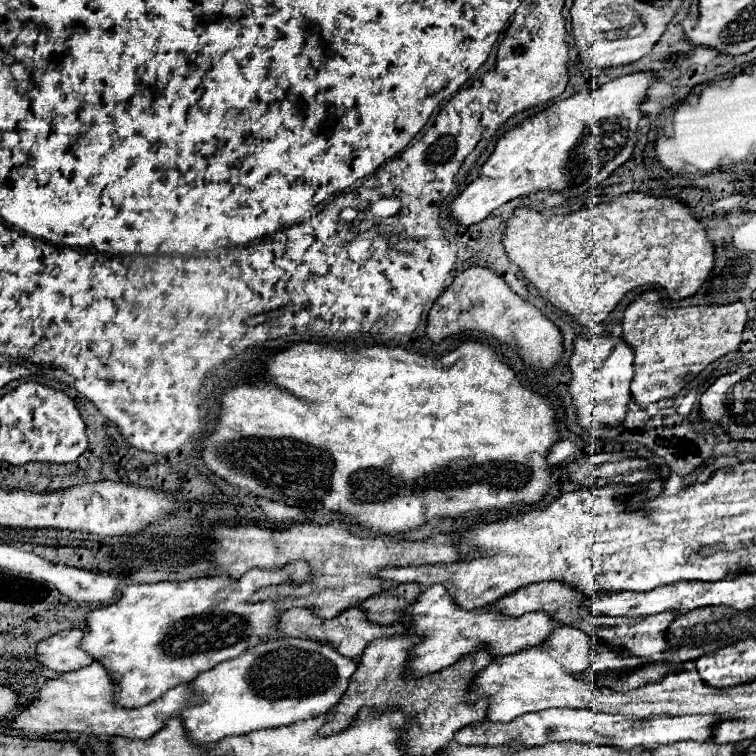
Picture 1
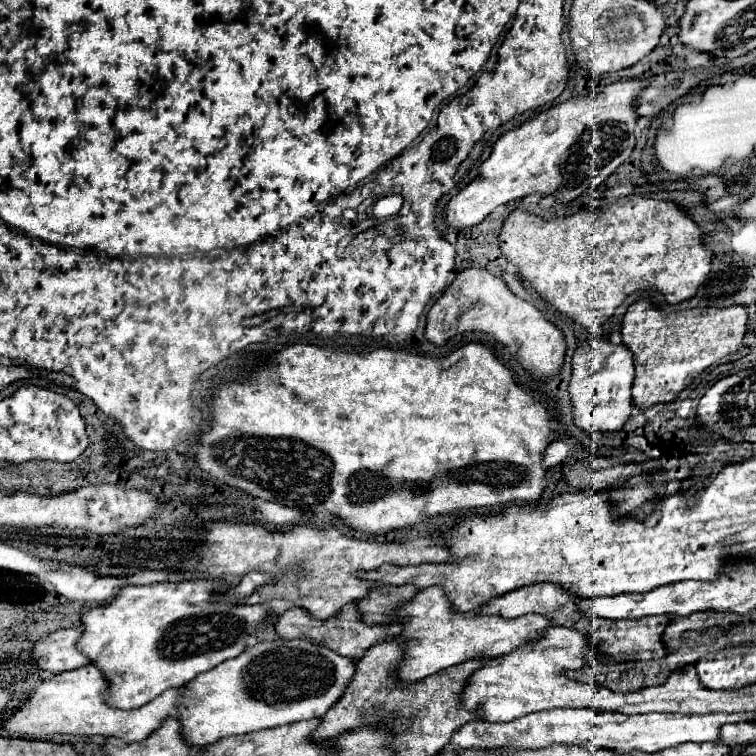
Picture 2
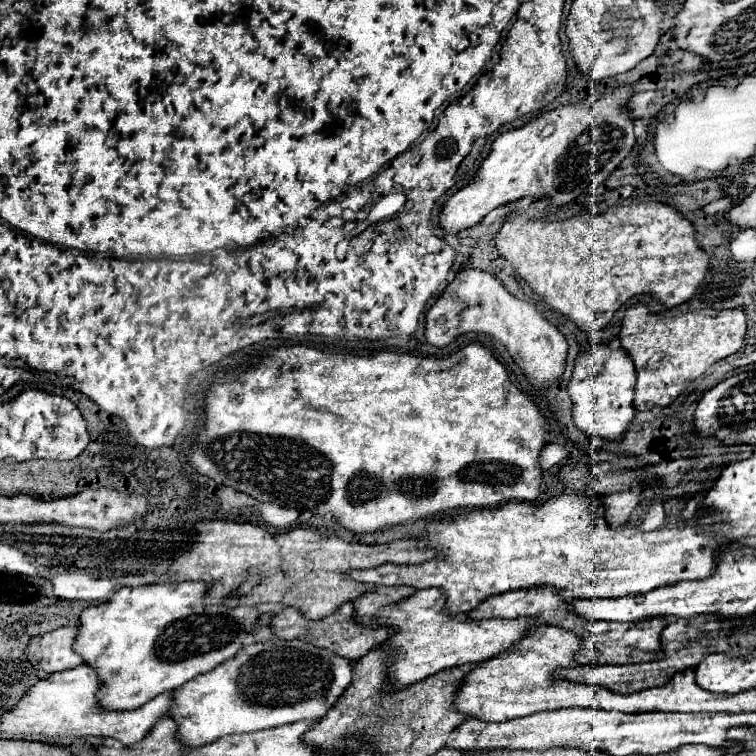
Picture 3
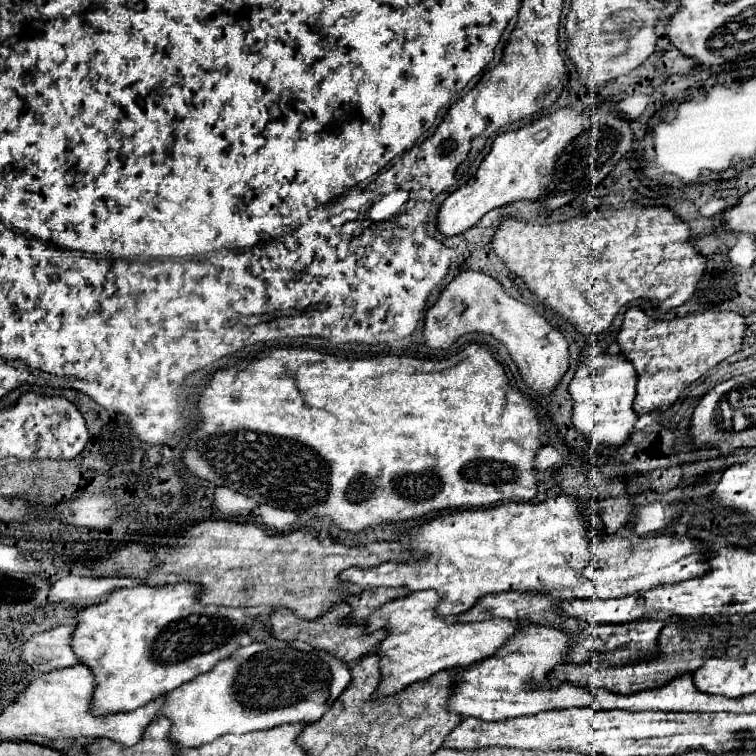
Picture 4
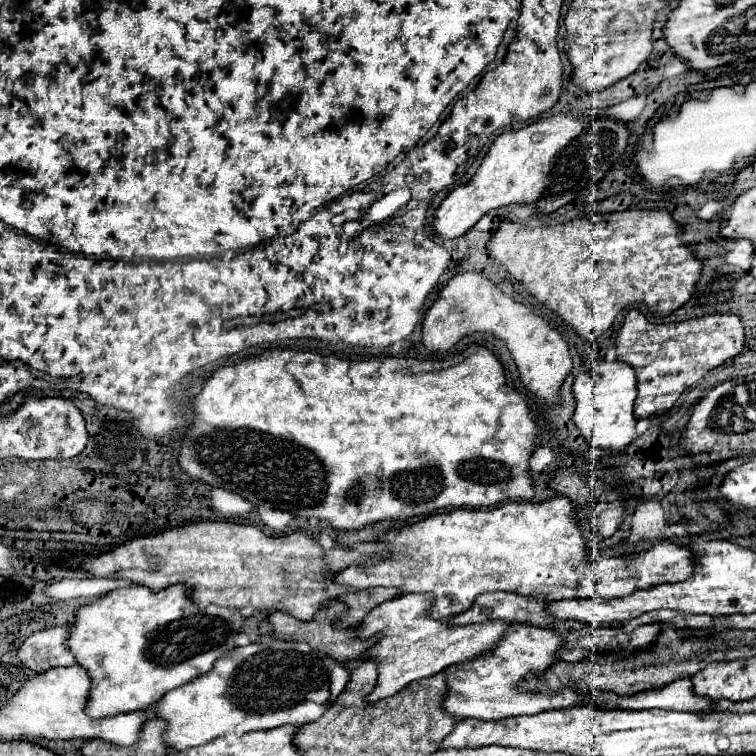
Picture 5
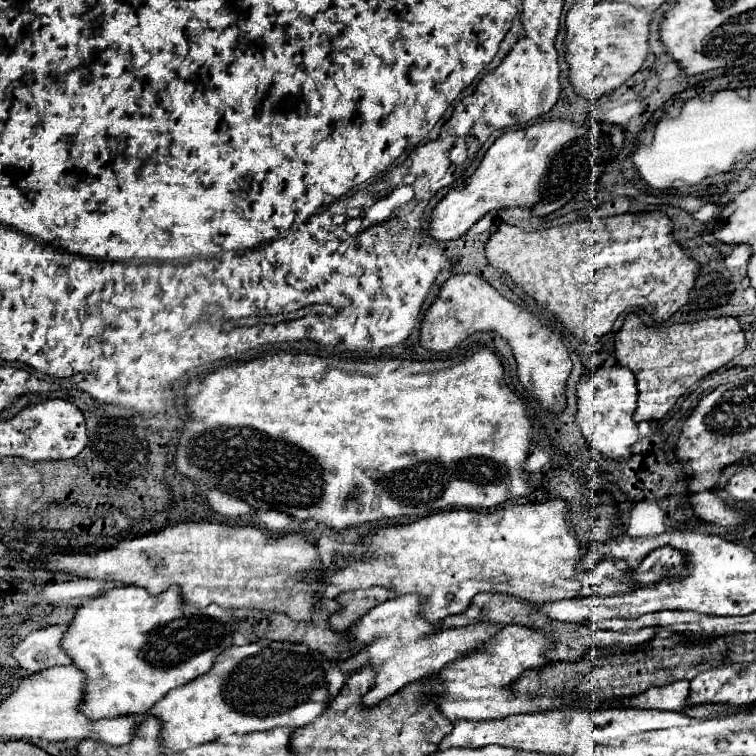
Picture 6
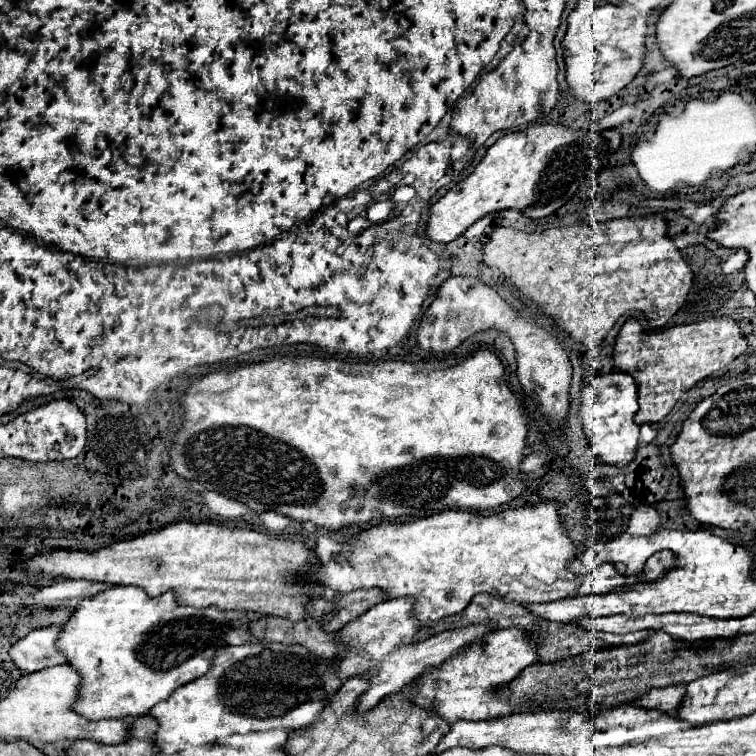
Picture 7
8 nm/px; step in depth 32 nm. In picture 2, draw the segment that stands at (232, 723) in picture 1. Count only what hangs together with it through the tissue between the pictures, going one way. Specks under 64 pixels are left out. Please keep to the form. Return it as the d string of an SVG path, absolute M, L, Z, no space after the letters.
M266 640L254 646L248 646L240 656L226 660L212 668L206 674L198 674L194 680L184 684L180 690L180 706L178 706L178 722L182 728L182 738L190 746L204 748L214 744L224 736L248 734L264 728L284 726L300 720L322 718L344 694L350 678L354 674L354 662L344 656L336 656L330 648L316 646L308 640Z

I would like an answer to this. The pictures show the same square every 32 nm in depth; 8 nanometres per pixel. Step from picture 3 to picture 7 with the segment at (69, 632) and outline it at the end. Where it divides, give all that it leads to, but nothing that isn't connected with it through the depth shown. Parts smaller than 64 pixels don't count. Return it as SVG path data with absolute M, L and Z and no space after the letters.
M46 626L28 632L10 650L12 662L22 672L38 672L48 666L66 664L66 658L56 650L56 640L60 630L62 630L60 626Z

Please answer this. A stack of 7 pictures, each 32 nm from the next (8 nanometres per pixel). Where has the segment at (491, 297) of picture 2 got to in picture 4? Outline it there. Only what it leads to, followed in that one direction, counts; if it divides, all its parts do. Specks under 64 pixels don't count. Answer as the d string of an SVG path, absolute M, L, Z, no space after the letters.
M460 272L440 294L438 302L426 312L424 342L428 348L450 348L460 336L470 332L492 334L500 340L516 362L522 380L540 396L550 396L570 368L568 342L532 306L508 296L488 274Z

